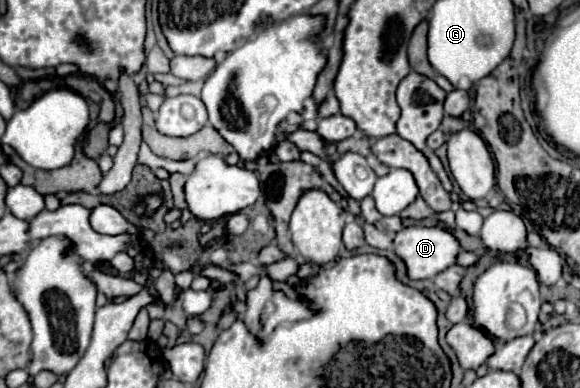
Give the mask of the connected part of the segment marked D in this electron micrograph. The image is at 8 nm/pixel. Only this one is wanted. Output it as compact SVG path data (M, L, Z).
M415 224L396 232L394 252L398 258L404 260L410 280L426 280L426 278L434 278L438 272L442 272L454 264L454 260L460 252L460 244L448 230L444 230L442 227L426 227Z

